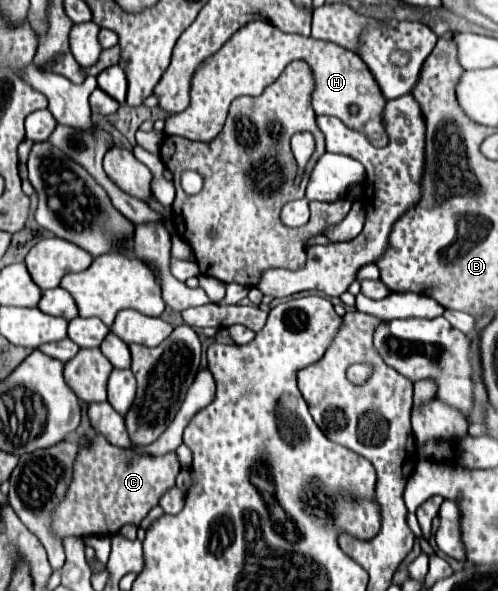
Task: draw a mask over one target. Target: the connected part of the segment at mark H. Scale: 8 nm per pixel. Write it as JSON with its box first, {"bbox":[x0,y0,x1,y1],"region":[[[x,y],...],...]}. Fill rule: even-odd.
{"bbox":[164,21,388,147],"region":[[[254,21],[246,25],[246,29],[234,33],[234,37],[222,47],[222,51],[218,51],[202,65],[202,69],[198,69],[192,81],[190,107],[182,113],[168,117],[164,133],[182,135],[186,139],[196,141],[212,141],[222,131],[230,103],[236,97],[258,97],[266,89],[266,61],[294,59],[302,59],[314,69],[316,89],[312,93],[312,107],[318,115],[334,115],[342,119],[348,127],[364,131],[376,147],[388,145],[388,133],[382,123],[386,99],[382,97],[382,91],[374,81],[374,75],[370,73],[370,69],[366,69],[366,63],[354,51],[348,51],[336,43],[282,33],[280,29],[274,29],[274,25],[268,25],[264,21]],[[352,105],[358,107],[358,113],[350,111]]]}

